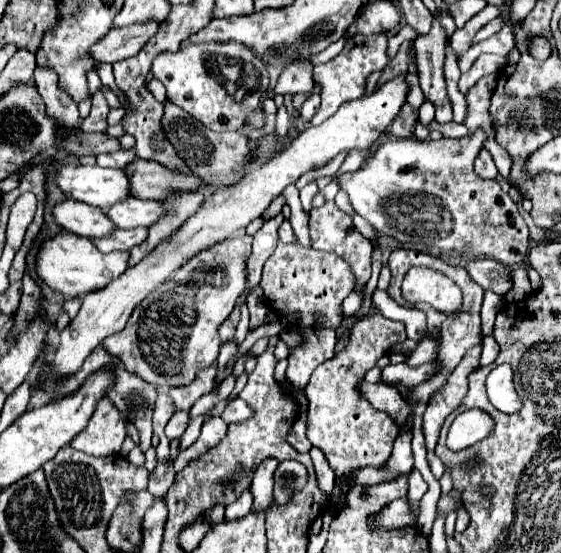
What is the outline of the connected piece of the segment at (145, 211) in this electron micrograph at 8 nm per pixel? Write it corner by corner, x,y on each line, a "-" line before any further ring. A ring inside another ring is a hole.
125,197
111,207
105,209
109,221
113,221
119,229
135,229
135,227
149,227
163,215
163,207
159,201
141,201
135,197

